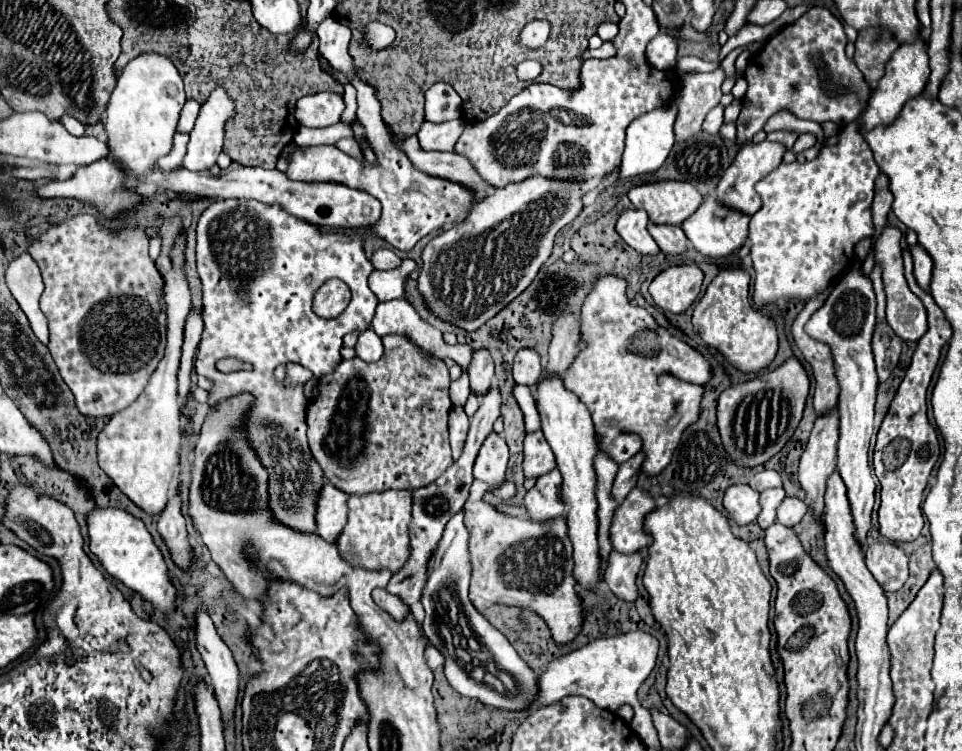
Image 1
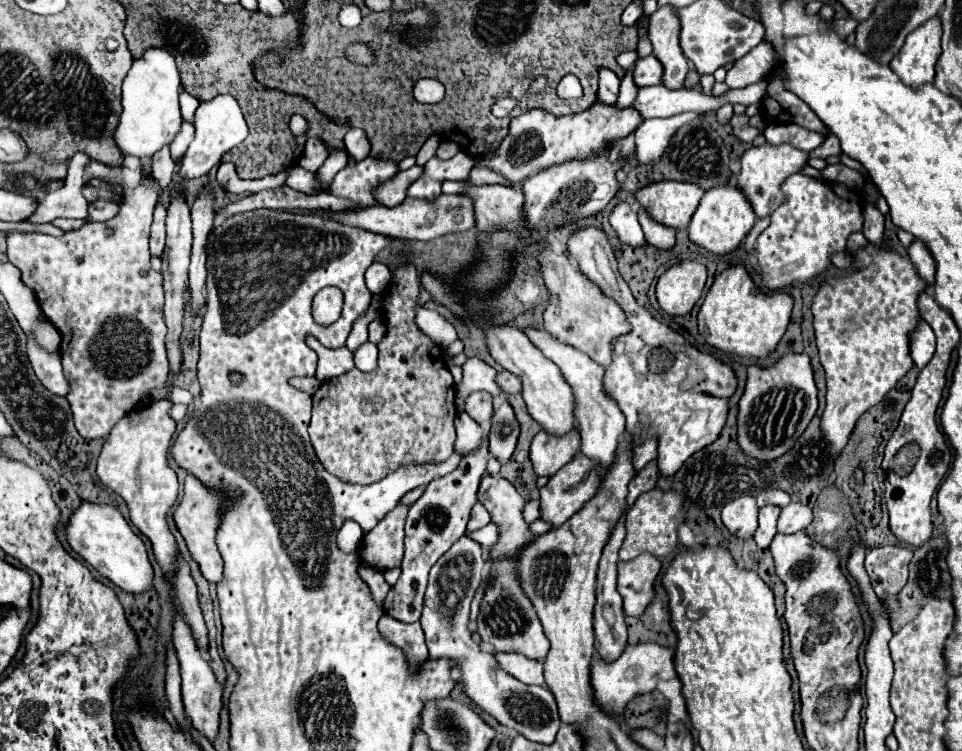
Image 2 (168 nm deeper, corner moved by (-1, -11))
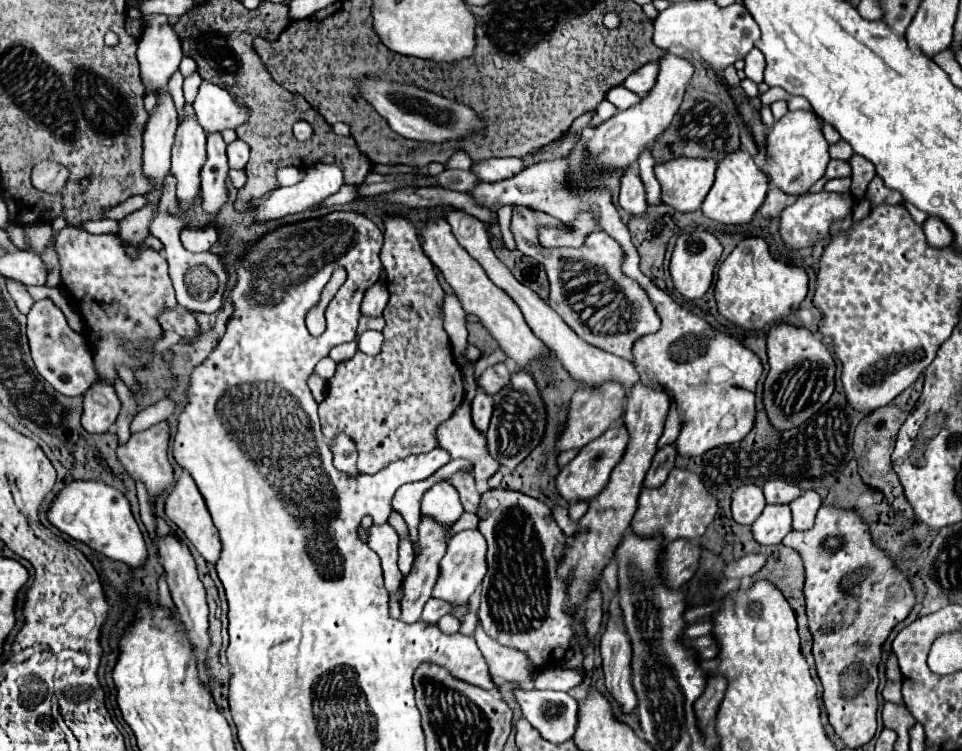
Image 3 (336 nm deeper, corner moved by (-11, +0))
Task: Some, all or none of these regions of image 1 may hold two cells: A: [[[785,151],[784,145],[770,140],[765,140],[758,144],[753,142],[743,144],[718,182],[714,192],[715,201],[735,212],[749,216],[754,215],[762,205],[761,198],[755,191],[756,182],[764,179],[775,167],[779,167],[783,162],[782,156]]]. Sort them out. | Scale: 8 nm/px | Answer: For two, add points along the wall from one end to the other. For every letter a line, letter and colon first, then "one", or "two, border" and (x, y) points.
A: one

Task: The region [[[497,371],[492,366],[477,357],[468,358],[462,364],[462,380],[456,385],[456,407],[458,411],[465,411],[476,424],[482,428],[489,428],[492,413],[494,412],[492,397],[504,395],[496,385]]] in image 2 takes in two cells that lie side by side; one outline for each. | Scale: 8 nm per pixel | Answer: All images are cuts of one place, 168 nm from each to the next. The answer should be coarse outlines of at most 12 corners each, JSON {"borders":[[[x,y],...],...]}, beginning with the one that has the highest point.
{"borders":[[[477,357],[462,364],[456,385],[456,407],[472,392],[504,395],[496,385],[497,371]],[[472,392],[463,411],[476,424],[489,428],[494,412],[491,394]]]}

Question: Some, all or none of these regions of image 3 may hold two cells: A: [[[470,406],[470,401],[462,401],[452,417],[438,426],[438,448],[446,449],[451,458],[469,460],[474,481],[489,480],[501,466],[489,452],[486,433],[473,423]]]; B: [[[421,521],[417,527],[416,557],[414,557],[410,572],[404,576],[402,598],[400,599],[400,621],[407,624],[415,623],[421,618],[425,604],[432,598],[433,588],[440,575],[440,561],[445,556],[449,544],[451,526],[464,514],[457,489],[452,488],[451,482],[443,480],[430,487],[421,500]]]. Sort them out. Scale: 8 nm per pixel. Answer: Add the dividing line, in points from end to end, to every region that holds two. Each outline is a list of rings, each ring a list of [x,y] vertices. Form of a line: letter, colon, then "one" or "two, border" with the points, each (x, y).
A: one
B: two, border (421, 514), (429, 514), (440, 522), (451, 524)

